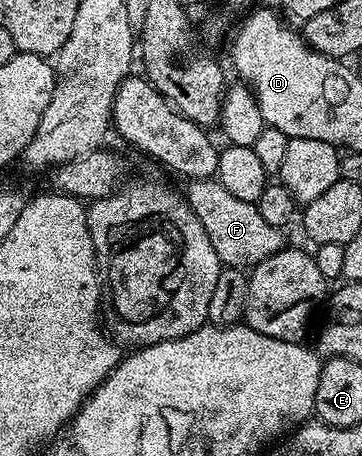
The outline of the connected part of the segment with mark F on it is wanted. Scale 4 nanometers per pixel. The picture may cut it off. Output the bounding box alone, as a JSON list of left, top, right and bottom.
[183,179,287,271]

